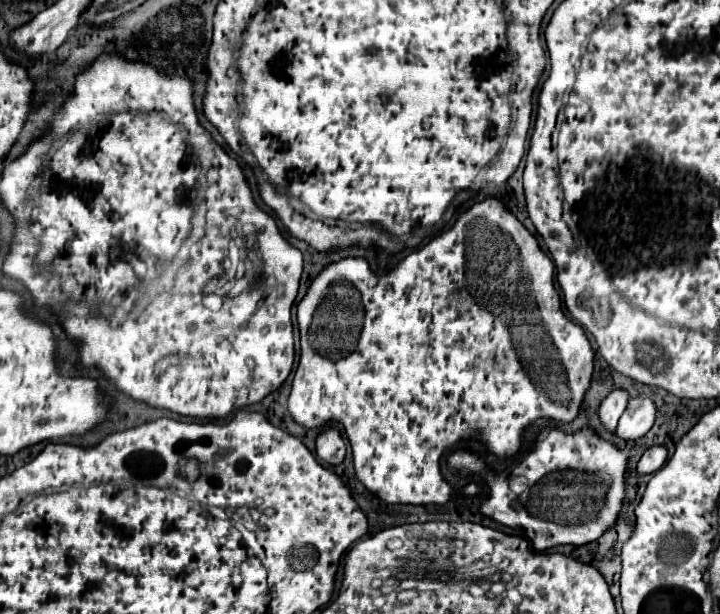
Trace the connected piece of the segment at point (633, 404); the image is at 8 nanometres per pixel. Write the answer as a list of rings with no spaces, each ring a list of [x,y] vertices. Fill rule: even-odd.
[[[630,399],[616,429],[618,439],[636,441],[644,437],[654,425],[654,417],[656,417],[656,407],[650,399]]]

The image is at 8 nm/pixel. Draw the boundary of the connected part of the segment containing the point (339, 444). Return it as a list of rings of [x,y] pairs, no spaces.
[[[328,427],[318,439],[316,439],[316,453],[322,461],[326,461],[328,465],[340,465],[344,461],[344,441],[338,429]]]

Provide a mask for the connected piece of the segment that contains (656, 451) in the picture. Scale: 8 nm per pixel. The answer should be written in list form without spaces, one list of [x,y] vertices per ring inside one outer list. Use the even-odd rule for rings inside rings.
[[[650,447],[650,449],[642,455],[642,459],[638,461],[636,471],[638,471],[640,475],[656,473],[656,471],[664,465],[666,457],[668,457],[668,451],[666,451],[664,447]]]

